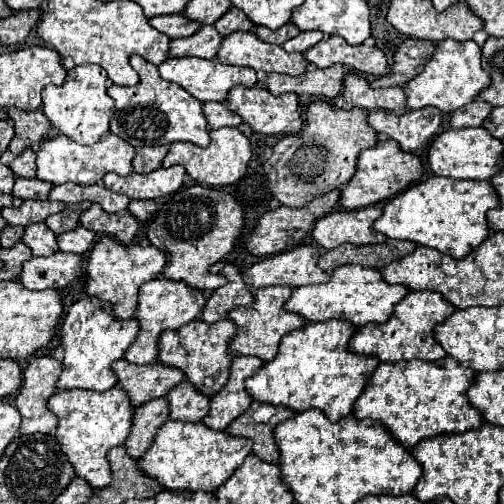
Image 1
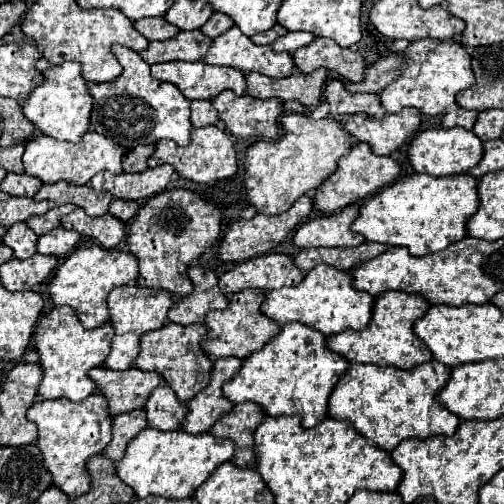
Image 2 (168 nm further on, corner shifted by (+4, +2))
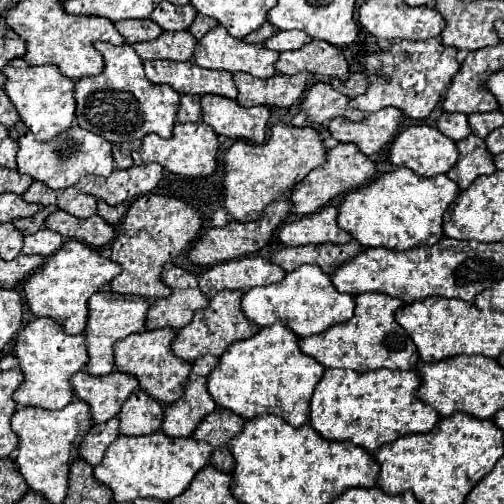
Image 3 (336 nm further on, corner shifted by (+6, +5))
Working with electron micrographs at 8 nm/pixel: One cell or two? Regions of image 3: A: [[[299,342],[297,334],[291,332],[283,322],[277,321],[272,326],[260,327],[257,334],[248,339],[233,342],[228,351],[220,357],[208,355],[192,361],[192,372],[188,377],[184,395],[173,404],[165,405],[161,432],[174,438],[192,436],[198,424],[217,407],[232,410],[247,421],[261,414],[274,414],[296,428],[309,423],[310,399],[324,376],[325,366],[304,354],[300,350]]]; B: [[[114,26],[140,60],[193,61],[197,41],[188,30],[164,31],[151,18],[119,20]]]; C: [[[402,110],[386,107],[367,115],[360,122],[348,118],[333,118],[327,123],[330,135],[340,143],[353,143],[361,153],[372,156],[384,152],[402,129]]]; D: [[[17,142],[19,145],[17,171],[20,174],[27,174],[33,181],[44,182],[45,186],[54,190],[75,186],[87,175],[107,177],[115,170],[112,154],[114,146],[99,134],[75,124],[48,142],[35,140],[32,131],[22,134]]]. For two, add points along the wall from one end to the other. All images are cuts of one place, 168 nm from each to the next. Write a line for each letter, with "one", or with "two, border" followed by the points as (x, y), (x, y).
A: two, border (219, 357), (217, 364), (206, 377), (207, 391), (217, 406)
B: two, border (165, 31), (162, 31), (154, 39), (137, 41), (132, 45)
C: one
D: one

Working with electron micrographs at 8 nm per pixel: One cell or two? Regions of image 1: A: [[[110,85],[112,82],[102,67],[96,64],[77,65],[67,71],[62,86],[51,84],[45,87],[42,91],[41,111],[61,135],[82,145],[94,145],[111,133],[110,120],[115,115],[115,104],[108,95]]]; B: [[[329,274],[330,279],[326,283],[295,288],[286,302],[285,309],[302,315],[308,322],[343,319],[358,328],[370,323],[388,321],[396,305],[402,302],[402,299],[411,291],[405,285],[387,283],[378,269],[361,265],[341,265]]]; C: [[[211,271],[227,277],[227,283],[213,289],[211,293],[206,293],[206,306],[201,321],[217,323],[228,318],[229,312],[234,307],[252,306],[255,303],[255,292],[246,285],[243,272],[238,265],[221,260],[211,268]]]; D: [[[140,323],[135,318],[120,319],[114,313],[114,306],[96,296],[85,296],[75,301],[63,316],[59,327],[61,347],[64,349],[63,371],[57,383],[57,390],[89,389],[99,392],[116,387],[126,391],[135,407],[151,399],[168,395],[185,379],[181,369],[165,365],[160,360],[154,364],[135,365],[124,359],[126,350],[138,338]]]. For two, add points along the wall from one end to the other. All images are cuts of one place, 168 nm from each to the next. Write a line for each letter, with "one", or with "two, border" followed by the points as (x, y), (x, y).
A: one
B: one
C: one
D: two, border (123, 358), (118, 358), (112, 364), (118, 384)

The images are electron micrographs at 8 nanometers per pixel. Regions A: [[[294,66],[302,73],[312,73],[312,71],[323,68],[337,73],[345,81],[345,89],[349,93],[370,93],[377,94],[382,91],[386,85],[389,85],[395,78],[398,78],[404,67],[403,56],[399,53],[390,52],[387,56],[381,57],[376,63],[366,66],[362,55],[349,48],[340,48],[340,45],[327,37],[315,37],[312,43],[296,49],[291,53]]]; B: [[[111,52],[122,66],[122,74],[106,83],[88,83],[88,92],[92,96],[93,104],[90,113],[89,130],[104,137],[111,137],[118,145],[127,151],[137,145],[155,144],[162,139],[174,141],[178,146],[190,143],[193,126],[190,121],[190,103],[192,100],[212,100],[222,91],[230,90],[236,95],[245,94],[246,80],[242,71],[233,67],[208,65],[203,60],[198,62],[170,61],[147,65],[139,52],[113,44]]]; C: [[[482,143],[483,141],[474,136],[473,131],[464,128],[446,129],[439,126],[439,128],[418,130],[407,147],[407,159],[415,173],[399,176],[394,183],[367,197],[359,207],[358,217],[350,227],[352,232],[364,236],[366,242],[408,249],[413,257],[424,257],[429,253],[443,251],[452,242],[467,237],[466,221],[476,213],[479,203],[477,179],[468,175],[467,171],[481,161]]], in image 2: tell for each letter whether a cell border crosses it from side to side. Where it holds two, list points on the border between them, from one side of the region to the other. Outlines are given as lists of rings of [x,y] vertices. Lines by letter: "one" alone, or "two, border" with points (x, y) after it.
A: two, border (367, 66), (364, 69), (361, 80), (345, 82)
B: two, border (151, 66), (150, 73), (155, 78), (171, 82), (191, 101)
C: two, border (415, 172), (425, 172), (434, 176), (466, 174)

